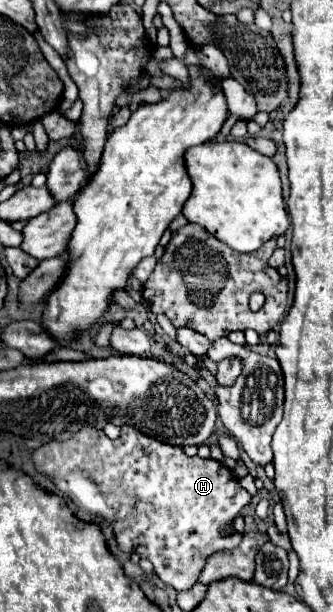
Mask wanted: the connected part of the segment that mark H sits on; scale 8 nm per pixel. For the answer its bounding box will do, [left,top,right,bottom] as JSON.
[31,424,251,590]

